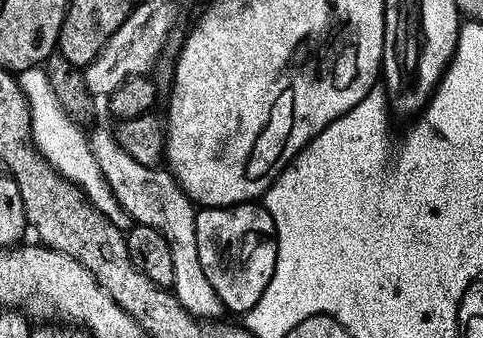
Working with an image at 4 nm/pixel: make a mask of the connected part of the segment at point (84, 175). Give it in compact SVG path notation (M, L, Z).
M30 68L18 73L17 79L30 107L31 140L34 147L50 162L51 167L59 175L77 185L90 204L105 219L113 222L113 226L124 230L130 229L133 224L131 215L119 205L117 198L109 190L106 179L102 176L98 162L89 146L86 131L75 123L75 120L69 118L62 109L61 102L57 101L57 94L53 92L53 86L49 84L46 69Z

